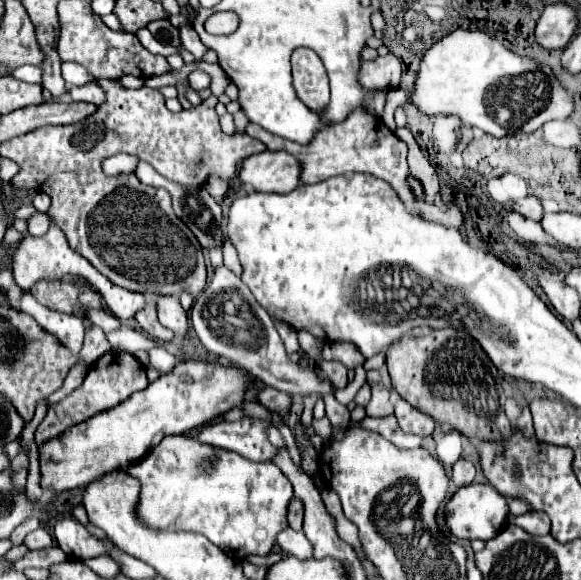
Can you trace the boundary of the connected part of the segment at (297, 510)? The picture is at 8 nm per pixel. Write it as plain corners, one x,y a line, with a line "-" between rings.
293,497
287,509
289,509
289,527
295,531
301,531
303,529
303,503

